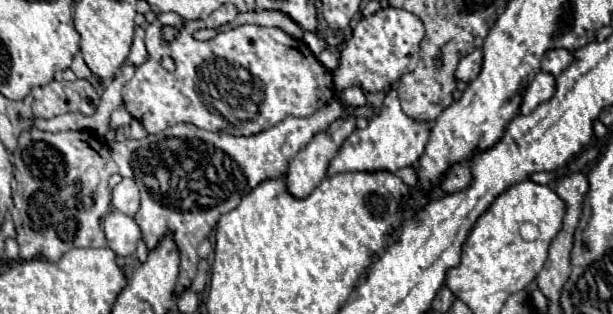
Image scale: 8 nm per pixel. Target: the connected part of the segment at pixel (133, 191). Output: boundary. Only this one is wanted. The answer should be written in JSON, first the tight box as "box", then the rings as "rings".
{"box":[113,179,139,217],"rings":[[[123,179],[119,185],[113,189],[113,207],[129,217],[133,217],[139,209],[139,187],[133,179]]]}

